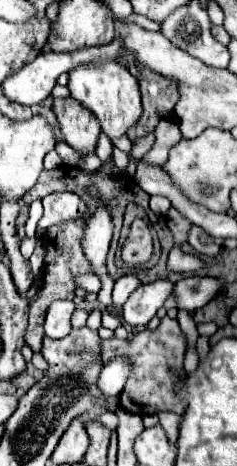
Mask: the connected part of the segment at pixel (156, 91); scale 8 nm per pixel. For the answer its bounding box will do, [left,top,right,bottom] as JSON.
[128,67,178,141]

